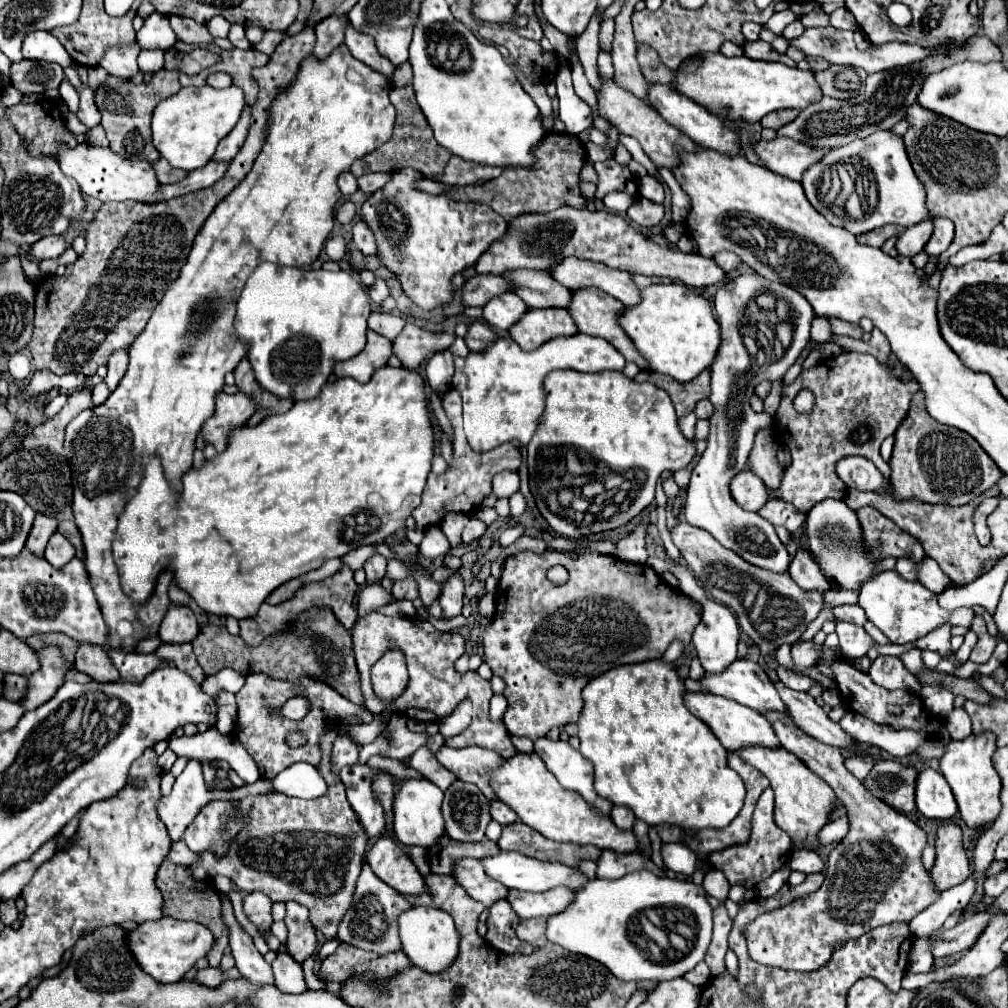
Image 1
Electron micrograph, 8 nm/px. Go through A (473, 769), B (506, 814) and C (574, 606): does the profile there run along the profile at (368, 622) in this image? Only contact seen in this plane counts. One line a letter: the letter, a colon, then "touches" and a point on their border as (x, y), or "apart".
A: touches (478, 746)
B: apart
C: touches (506, 729)

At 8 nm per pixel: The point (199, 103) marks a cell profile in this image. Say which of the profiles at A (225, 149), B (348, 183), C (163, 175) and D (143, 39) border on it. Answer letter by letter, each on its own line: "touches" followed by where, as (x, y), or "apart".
A: touches (228, 133)
B: apart
C: touches (170, 164)
D: apart

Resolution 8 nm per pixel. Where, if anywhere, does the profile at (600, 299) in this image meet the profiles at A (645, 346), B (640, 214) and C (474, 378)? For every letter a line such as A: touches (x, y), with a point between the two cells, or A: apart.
A: touches (630, 339)
B: apart
C: touches (606, 340)

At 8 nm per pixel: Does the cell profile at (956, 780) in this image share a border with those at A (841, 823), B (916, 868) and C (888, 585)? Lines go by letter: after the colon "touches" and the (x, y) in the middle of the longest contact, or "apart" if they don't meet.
A: apart
B: apart
C: apart

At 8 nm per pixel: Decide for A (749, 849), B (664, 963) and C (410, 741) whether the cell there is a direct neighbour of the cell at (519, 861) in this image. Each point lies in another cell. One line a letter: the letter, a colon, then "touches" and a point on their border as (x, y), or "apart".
A: apart
B: touches (581, 887)
C: apart

